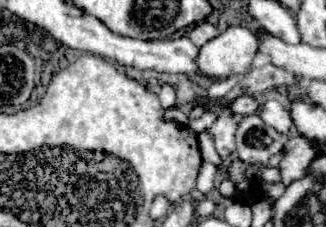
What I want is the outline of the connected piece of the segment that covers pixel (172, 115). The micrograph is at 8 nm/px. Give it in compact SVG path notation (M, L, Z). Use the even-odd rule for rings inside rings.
M179 108L165 110L165 112L163 112L163 120L169 120L169 122L173 122L173 124L177 124L177 126L185 126L185 124L189 122L189 118L187 118Z

